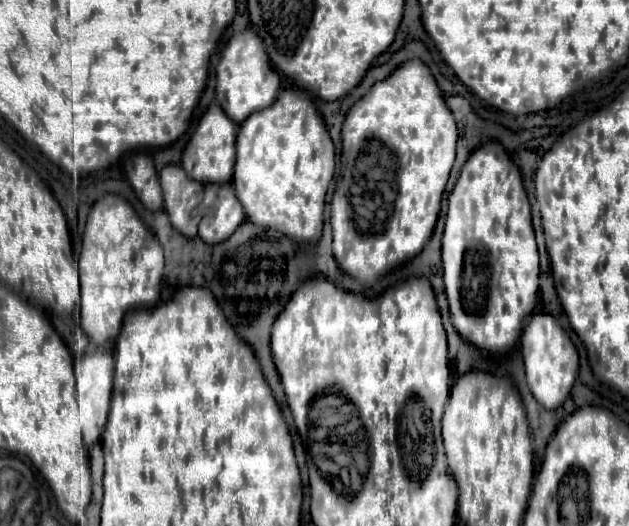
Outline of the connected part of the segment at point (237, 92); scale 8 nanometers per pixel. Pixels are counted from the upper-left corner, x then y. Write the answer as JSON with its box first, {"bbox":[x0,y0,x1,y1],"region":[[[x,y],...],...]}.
{"bbox":[217,28,281,124],"region":[[[253,28],[235,34],[223,48],[221,60],[217,64],[217,104],[235,124],[241,124],[249,114],[271,106],[277,100],[279,90],[281,90],[281,76],[277,76],[277,72],[271,70],[259,34],[253,32]]]}

